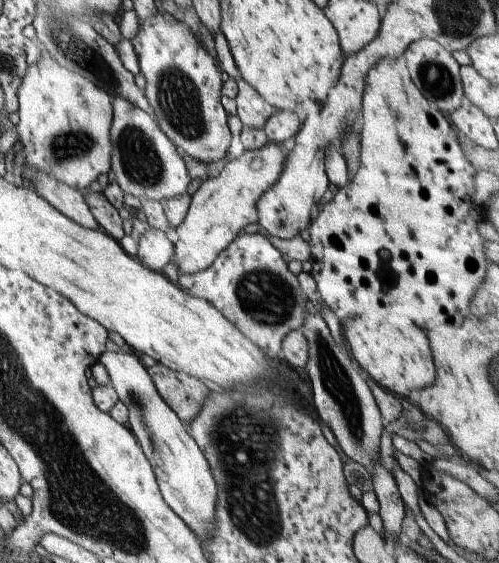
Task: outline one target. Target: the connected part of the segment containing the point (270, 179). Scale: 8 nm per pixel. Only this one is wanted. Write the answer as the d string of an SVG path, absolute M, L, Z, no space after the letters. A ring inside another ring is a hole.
M267 142L263 147L254 150L245 150L236 159L229 160L221 169L217 177L209 178L201 182L197 191L190 196L190 206L185 219L177 227L177 242L174 243L174 259L179 265L180 273L191 275L205 269L211 262L237 237L239 231L249 223L258 221L256 203L259 198L277 183L286 165L286 155L283 145L275 142Z

